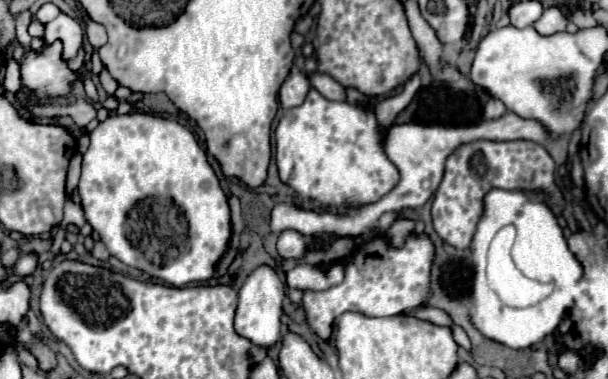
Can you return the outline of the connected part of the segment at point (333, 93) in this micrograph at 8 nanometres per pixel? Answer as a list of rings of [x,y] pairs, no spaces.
[[[314,72],[314,74],[310,74],[310,82],[312,82],[312,86],[314,86],[322,96],[326,96],[328,100],[346,102],[346,90],[344,90],[336,80],[332,80],[330,76]]]

